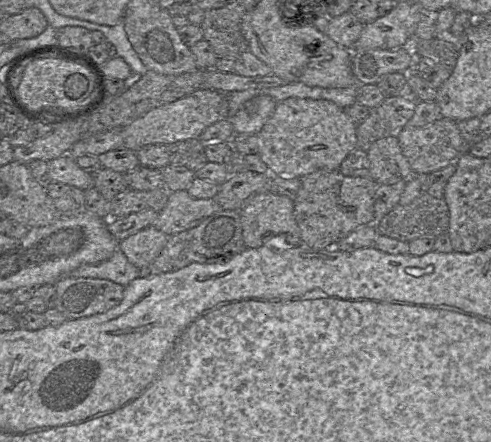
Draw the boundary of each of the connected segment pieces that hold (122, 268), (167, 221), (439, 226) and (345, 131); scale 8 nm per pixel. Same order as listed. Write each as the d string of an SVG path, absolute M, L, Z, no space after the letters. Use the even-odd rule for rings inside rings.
M117 250L109 259L97 264L82 265L67 277L105 279L125 287L140 277L140 269L131 264L125 255Z
M186 190L169 192L167 202L153 223L168 236L189 230L222 209L214 199L197 199Z
M424 192L407 205L396 205L374 224L379 235L396 240L410 242L422 237L437 237L447 233L449 227L449 209L444 198L436 198Z
M287 98L278 102L271 117L257 134L260 140L260 158L271 177L302 178L319 170L339 170L345 158L358 148L356 126L344 110L328 100Z

